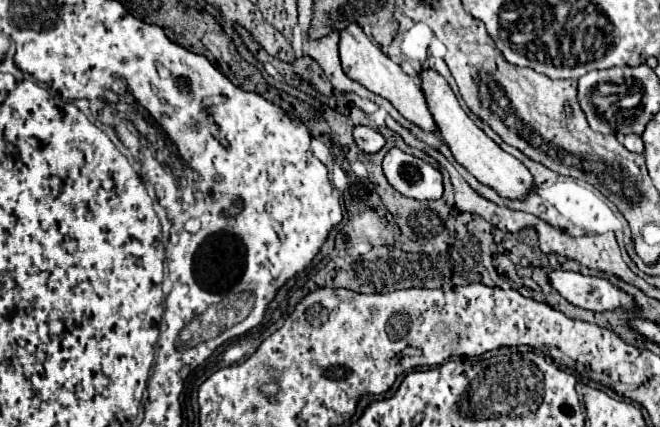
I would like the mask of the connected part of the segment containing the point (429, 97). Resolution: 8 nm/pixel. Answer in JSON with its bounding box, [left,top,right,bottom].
[417,69,533,199]

